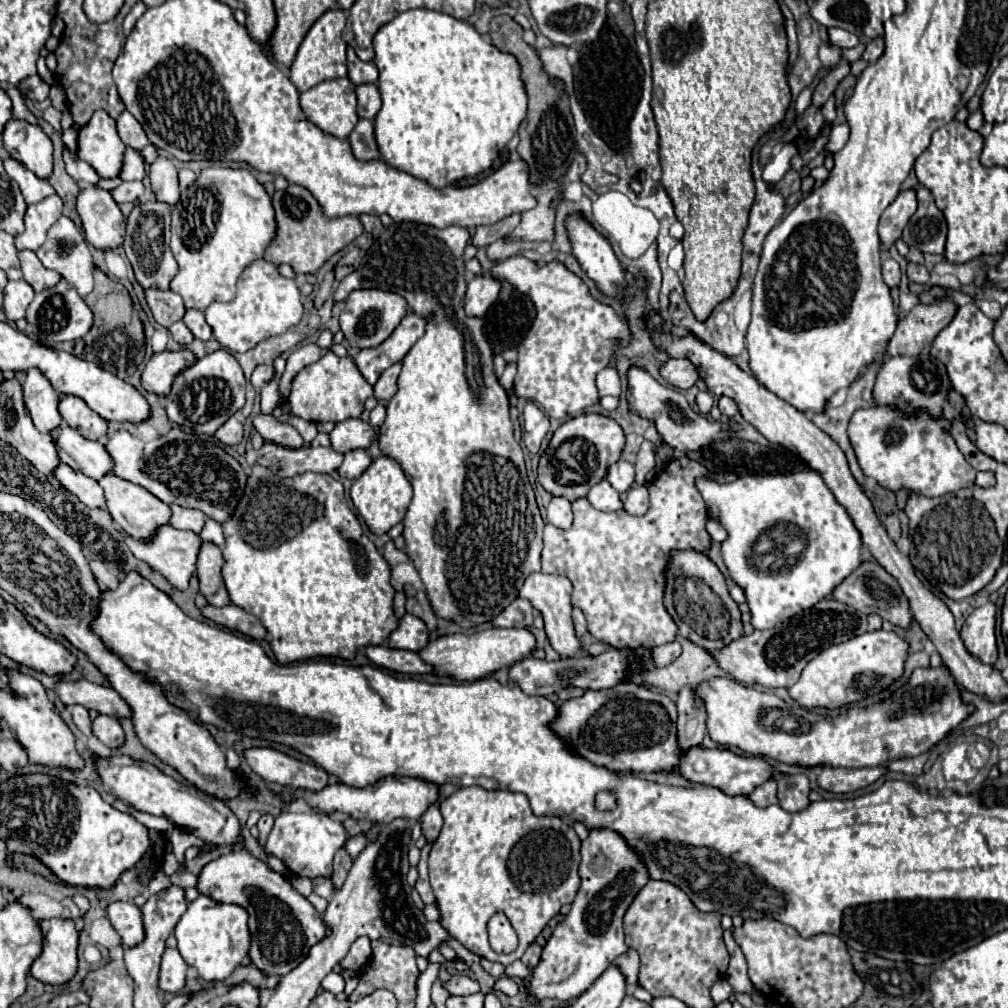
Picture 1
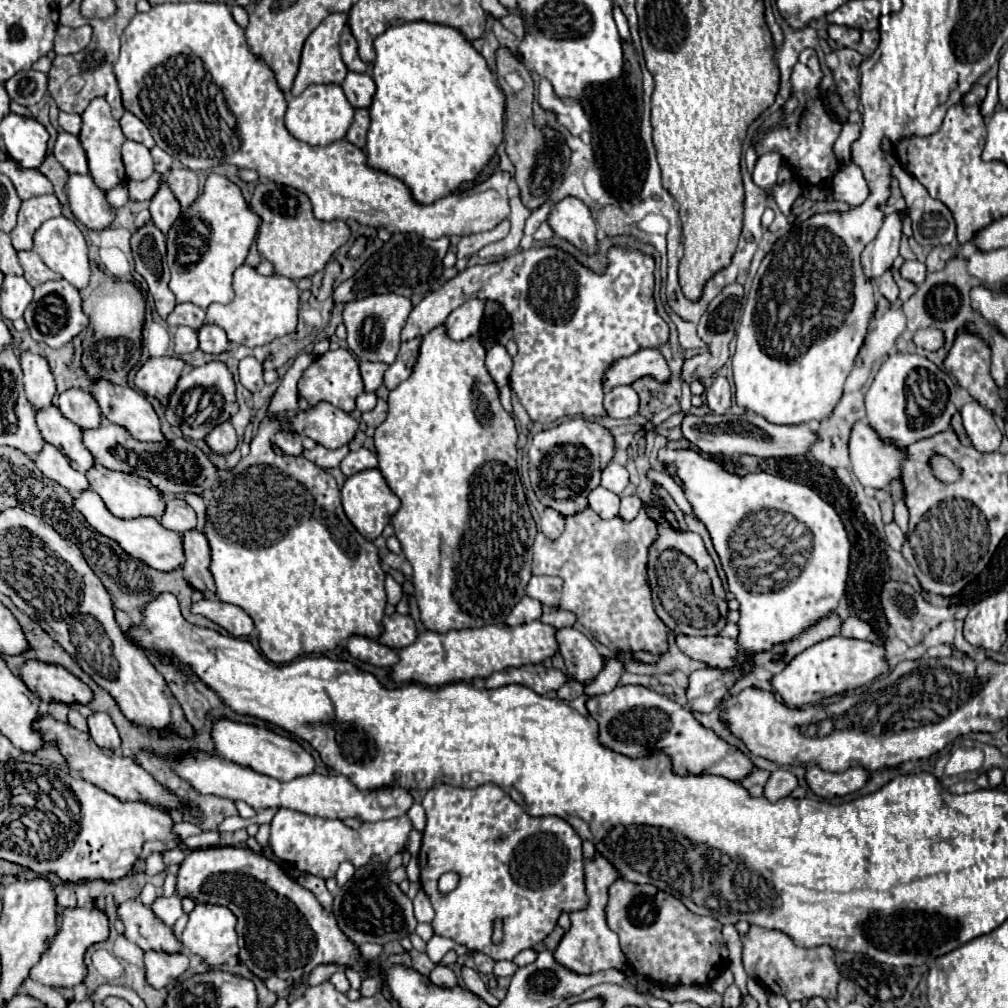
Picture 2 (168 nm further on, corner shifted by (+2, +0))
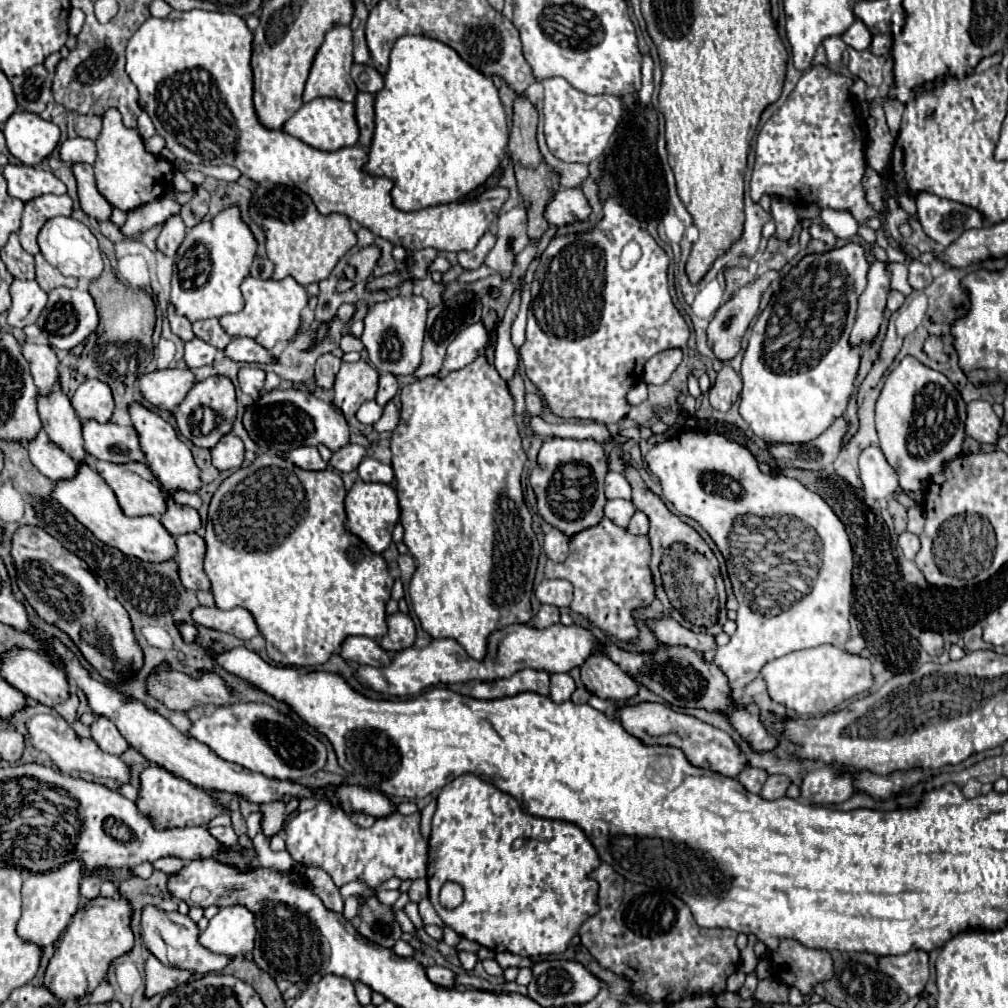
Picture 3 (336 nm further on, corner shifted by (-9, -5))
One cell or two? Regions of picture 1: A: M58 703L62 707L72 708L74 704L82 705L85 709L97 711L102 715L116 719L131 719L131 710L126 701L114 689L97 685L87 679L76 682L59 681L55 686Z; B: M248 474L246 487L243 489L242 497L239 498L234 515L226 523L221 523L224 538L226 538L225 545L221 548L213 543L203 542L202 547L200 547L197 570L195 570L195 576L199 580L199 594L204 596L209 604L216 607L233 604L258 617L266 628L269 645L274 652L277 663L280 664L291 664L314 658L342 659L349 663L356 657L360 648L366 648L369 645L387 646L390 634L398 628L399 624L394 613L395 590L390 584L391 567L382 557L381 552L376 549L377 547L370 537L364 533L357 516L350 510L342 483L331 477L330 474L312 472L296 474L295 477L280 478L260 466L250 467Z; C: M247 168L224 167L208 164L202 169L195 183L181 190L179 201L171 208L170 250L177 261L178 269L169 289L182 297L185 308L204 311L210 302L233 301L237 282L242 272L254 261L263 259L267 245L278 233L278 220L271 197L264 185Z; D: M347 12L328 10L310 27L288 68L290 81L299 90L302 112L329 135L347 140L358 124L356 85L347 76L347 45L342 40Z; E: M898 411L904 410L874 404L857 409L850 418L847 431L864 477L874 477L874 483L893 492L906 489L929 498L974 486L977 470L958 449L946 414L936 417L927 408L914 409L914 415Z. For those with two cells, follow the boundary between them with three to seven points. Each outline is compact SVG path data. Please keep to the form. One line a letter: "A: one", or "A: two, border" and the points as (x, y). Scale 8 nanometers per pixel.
A: one
B: two, border (222, 548), (221, 553), (224, 562), (221, 567), (221, 575), (227, 595), (232, 603)
C: one
D: two, border (347, 76), (327, 78), (299, 92)
E: one

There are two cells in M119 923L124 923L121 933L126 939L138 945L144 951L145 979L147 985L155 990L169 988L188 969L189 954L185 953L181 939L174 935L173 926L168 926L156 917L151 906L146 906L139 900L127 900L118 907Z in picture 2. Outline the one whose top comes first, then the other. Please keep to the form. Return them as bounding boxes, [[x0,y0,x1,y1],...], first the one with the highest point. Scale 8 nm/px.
[[118,900,185,954],[144,951,189,990]]

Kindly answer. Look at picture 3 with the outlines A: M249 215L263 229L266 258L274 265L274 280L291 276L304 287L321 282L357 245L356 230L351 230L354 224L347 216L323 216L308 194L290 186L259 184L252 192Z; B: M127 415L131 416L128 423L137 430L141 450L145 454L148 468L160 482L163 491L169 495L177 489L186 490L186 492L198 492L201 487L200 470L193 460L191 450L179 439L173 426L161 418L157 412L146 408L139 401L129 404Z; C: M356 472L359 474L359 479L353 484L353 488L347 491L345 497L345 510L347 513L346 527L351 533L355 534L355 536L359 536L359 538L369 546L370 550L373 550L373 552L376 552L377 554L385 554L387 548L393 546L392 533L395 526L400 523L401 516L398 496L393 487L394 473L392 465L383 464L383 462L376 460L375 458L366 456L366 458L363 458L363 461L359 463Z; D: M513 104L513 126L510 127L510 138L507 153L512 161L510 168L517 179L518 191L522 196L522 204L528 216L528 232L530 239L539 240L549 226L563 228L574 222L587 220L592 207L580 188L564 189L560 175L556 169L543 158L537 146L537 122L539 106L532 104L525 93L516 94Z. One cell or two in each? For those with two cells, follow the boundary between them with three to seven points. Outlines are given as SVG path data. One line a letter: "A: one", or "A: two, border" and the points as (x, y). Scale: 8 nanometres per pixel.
A: one
B: one
C: two, border (359, 479), (384, 482), (392, 485)
D: two, border (563, 188), (546, 204), (545, 218), (550, 225)

